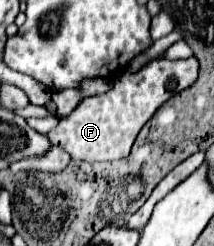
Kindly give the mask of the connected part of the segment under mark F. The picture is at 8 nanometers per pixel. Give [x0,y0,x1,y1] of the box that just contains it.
[48,59,198,161]

